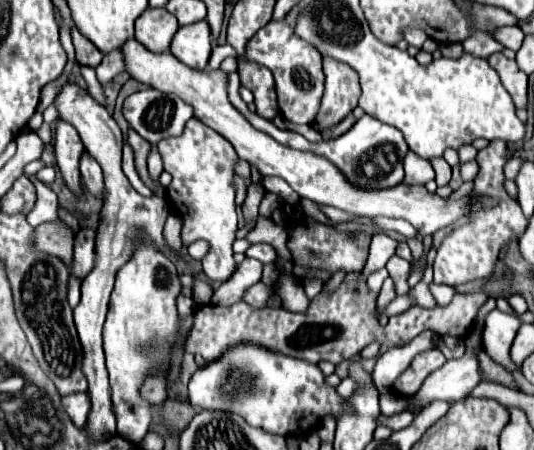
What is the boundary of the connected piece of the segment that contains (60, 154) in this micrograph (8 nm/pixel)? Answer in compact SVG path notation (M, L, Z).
M57 120L57 132L55 132L55 154L57 154L57 166L61 170L63 182L67 188L75 194L81 196L81 174L79 174L79 158L83 154L83 142L77 134L77 130L67 124L65 120Z

